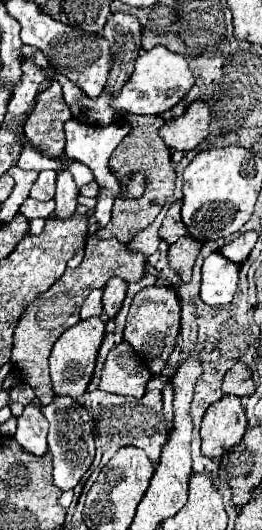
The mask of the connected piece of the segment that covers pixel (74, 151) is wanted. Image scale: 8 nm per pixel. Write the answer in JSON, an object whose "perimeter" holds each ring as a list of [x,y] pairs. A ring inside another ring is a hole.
{"perimeter":[[[71,118],[69,122],[65,122],[65,134],[67,134],[65,156],[71,158],[71,160],[79,160],[85,166],[89,166],[91,172],[93,172],[93,176],[95,176],[95,180],[97,180],[97,184],[99,184],[95,220],[101,226],[105,226],[109,222],[113,202],[115,202],[117,194],[121,194],[121,180],[117,180],[117,176],[109,168],[109,148],[107,148],[107,142],[105,142],[105,130],[121,130],[121,132],[127,132],[127,130],[131,130],[131,126],[129,126],[129,122],[125,118],[123,120],[117,120],[117,122],[109,124],[109,126],[89,126],[89,124],[81,124],[75,118]]]}

